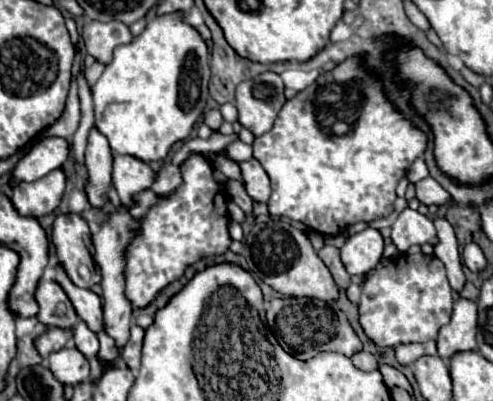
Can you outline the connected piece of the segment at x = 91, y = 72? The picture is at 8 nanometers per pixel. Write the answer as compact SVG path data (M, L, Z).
M95 62L93 66L85 68L85 70L83 70L83 76L85 76L87 84L89 84L89 86L93 86L93 84L99 80L99 76L103 74L103 70L105 70L105 66L103 66L101 62Z

